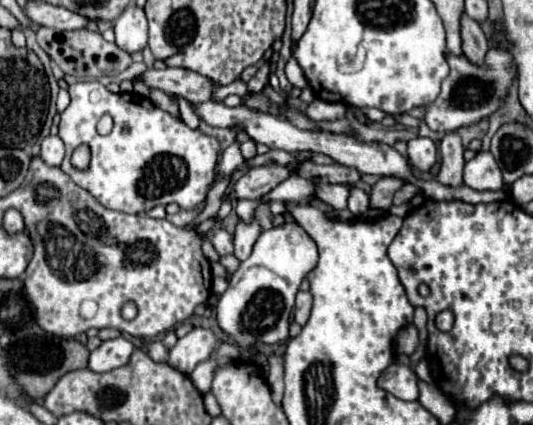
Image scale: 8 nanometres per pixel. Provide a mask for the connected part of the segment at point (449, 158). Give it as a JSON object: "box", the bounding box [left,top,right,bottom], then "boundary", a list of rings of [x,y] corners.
{"box":[436,134,464,186],"boundary":[[[446,134],[440,142],[440,156],[442,156],[442,166],[440,172],[436,174],[436,182],[444,186],[462,186],[462,168],[464,168],[464,158],[462,158],[464,146],[458,134]]]}

